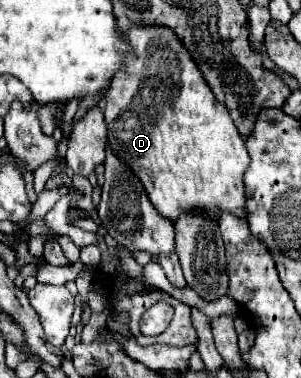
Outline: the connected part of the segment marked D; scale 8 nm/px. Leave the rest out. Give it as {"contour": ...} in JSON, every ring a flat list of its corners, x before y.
{"contour":[[133,24,123,34,123,40,133,48,135,58,125,62,125,68,111,78,105,94,103,114,109,128,109,146,139,176,139,180,143,180,151,202,159,208,159,214,167,216,171,222,175,222,183,210,209,212,215,218,219,218,221,212,235,212,235,216,245,218,247,198,243,172,249,164,245,142,237,132,227,106,217,102,185,44,171,28,157,24]]}

